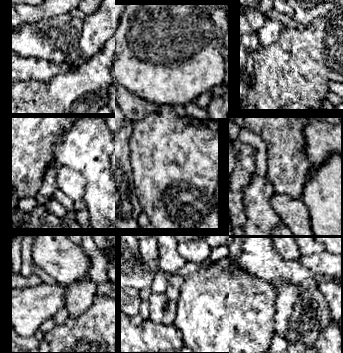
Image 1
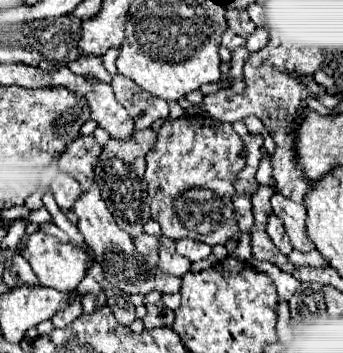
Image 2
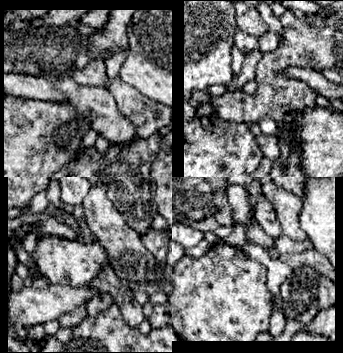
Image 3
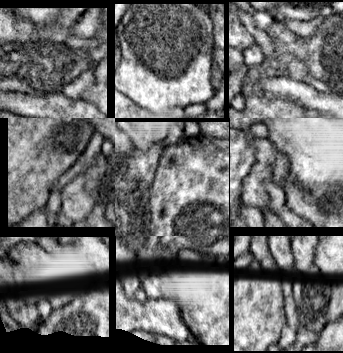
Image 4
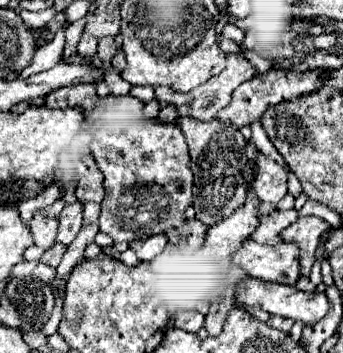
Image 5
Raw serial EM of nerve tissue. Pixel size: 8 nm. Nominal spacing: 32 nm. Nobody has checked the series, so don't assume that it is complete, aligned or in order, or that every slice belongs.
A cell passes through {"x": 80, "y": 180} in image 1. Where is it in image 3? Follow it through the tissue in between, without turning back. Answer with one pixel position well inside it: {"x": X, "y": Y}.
{"x": 75, "y": 187}

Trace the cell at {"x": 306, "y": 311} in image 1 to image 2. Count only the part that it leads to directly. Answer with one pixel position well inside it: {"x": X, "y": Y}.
{"x": 308, "y": 306}

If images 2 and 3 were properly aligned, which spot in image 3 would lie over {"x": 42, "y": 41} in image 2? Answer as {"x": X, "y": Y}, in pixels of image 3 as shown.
{"x": 46, "y": 51}

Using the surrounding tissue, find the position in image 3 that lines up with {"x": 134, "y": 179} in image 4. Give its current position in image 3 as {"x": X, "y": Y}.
{"x": 136, "y": 162}

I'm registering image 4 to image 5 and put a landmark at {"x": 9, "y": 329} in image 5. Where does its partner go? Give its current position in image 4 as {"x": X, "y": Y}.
{"x": 335, "y": 325}

